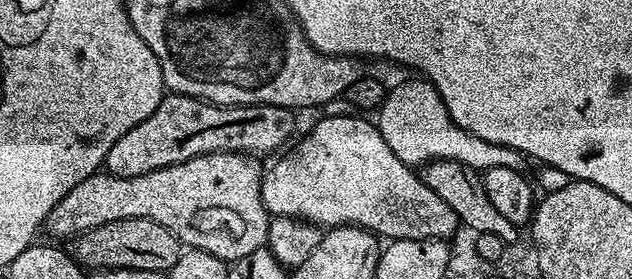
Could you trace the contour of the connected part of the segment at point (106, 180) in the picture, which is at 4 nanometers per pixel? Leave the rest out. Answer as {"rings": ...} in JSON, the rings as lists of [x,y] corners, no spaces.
{"rings":[[[208,152],[175,166],[163,166],[159,170],[139,174],[135,178],[108,174],[88,176],[86,180],[79,182],[79,186],[75,186],[75,190],[59,198],[59,206],[55,206],[51,214],[47,214],[43,228],[46,233],[49,231],[54,236],[54,241],[65,242],[61,240],[72,241],[81,233],[95,230],[107,222],[147,218],[151,222],[159,222],[159,226],[167,226],[167,230],[171,230],[171,234],[175,234],[175,238],[185,248],[207,250],[207,254],[215,254],[215,258],[236,262],[247,258],[247,254],[255,254],[255,250],[266,247],[269,242],[271,217],[263,206],[263,164],[257,160],[260,159],[256,155],[243,152]]]}

